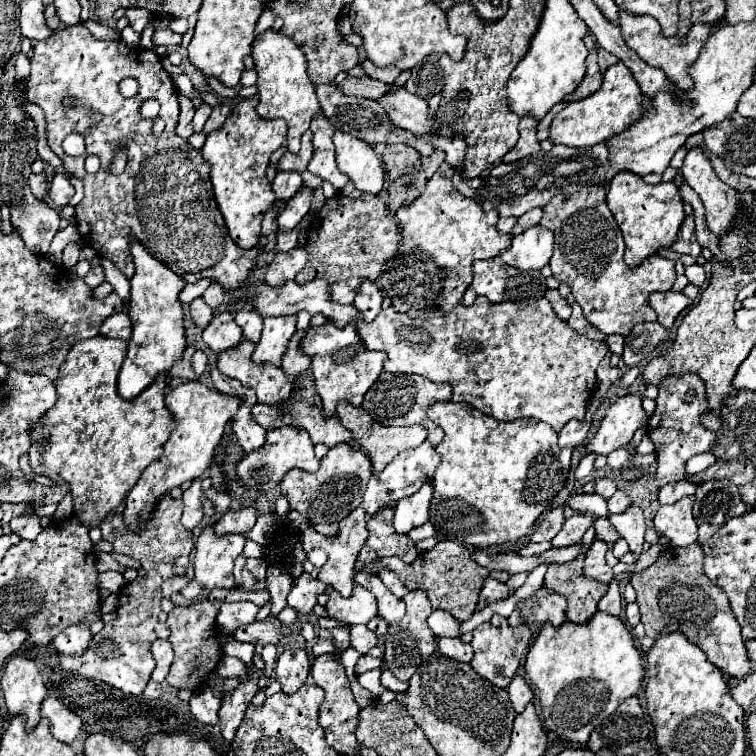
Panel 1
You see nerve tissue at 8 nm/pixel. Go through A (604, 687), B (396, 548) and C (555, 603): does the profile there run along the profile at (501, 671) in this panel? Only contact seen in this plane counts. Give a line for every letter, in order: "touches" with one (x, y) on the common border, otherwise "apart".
A: touches (528, 648)
B: apart
C: touches (516, 626)

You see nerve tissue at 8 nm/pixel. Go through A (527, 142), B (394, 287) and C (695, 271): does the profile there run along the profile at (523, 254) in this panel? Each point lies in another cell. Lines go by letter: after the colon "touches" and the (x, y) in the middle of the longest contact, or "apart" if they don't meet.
A: apart
B: touches (507, 248)
C: apart

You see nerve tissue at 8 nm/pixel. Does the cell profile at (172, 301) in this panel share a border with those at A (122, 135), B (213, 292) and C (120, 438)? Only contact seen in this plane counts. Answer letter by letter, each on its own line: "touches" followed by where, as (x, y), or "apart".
A: touches (155, 258)
B: apart
C: touches (118, 376)

